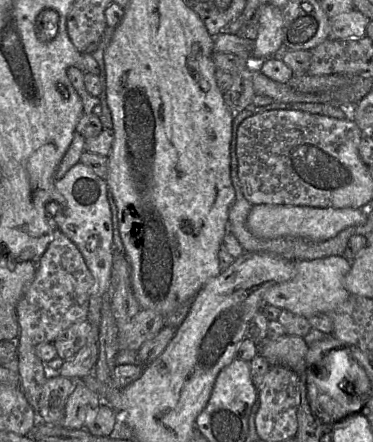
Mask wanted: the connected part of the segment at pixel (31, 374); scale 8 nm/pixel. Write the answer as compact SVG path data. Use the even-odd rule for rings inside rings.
M56 229L39 261L32 282L16 306L19 324L17 370L21 379L21 389L36 412L43 386L50 377L50 371L47 370L46 373L43 362L36 354L36 348L41 343L53 343L72 324L87 319L93 284L93 275L82 253L61 230Z

